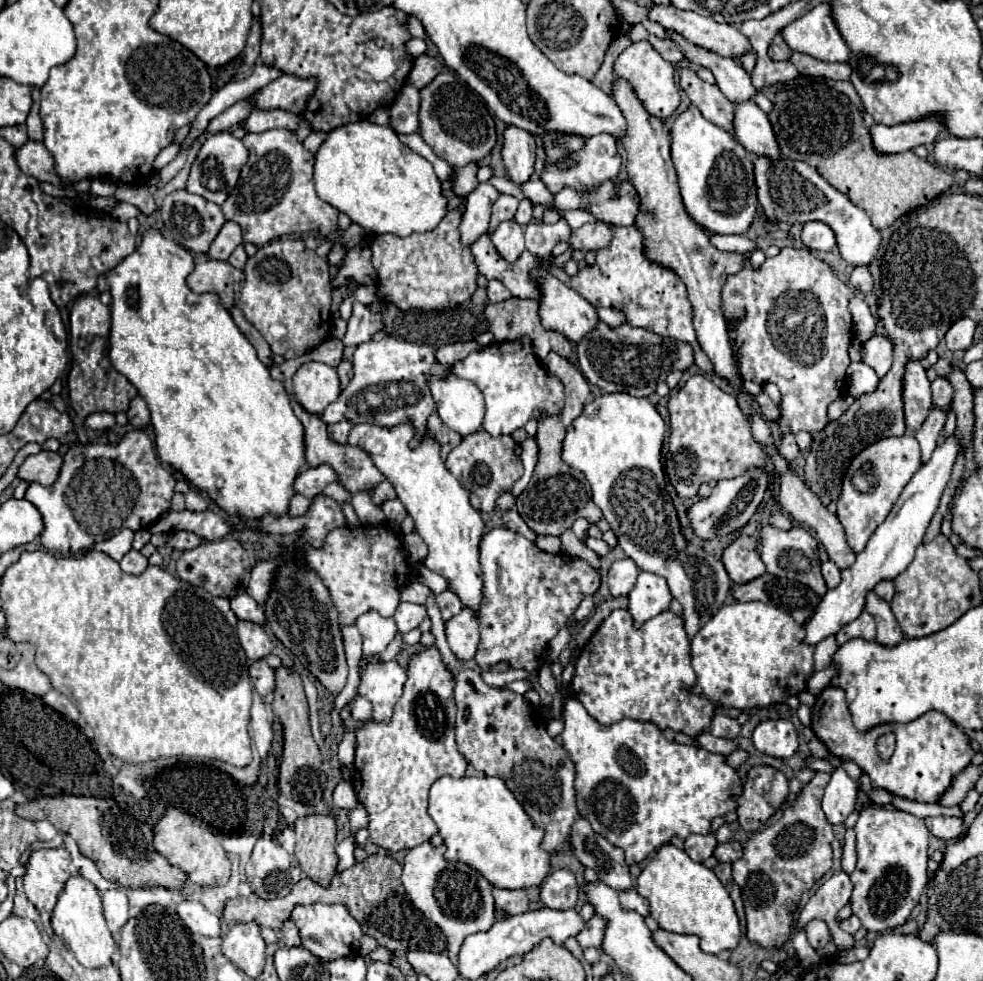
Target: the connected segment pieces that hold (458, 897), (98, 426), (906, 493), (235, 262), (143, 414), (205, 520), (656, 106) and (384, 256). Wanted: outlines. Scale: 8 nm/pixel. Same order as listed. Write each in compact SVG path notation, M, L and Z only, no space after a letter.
M429 842L409 850L403 860L401 882L411 898L413 906L423 912L447 938L447 952L457 962L457 952L469 934L485 932L493 926L495 902L491 896L491 884L471 866L445 860L445 846L433 846Z
M99 412L99 414L89 414L85 418L85 426L91 430L107 430L115 424L115 416L109 412Z
M955 436L947 438L945 444L937 446L931 460L915 472L915 476L903 488L897 504L893 506L893 510L889 512L885 522L875 530L867 548L857 554L857 562L849 570L843 570L841 584L837 588L827 590L827 594L821 598L819 606L815 608L813 616L803 624L803 628L805 628L803 642L805 644L815 646L823 638L835 636L845 624L853 622L863 612L865 590L871 590L877 582L881 582L885 578L893 580L897 574L901 574L901 570L905 570L911 564L911 560L915 558L915 548L921 544L921 540L929 528L929 522L939 506L939 498L949 482L951 468L957 458L957 450L961 450L961 446L957 446L957 438Z
M237 246L237 248L233 250L233 254L227 258L227 262L229 262L231 266L235 266L235 268L243 268L245 262L247 262L247 254L245 254L243 246Z
M135 396L133 402L129 404L127 418L129 418L129 424L135 426L135 428L143 428L143 426L149 424L151 414L149 414L149 408L147 408L147 404L145 404L145 400L141 396Z
M169 510L159 522L155 522L151 526L151 532L171 534L173 530L191 530L199 538L209 542L209 540L221 540L225 534L231 532L231 526L211 510L205 510L205 512L189 512L189 510L173 512L173 510Z
M647 40L633 42L619 54L619 58L615 62L615 76L629 80L631 86L637 90L637 96L641 98L643 106L649 110L649 114L653 114L661 120L671 116L675 112L675 108L679 106L679 88L675 84L675 66L671 62L663 60L661 54Z
M463 208L451 210L441 224L427 234L411 234L407 238L381 234L371 240L373 266L379 272L379 286L385 302L393 302L401 310L443 310L471 298L477 288L477 266L467 246L459 242L459 220Z

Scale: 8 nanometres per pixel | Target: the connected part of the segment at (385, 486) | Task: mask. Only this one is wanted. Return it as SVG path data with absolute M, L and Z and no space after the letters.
M383 480L379 486L375 486L373 488L373 492L371 492L371 498L373 498L373 502L375 504L381 504L383 500L391 500L391 498L395 498L397 494L395 494L395 490L393 490L393 486L387 482L387 480Z

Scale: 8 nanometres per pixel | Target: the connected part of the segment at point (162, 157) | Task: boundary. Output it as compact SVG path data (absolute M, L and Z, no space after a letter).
M177 142L169 144L169 146L167 146L167 148L165 148L157 158L155 158L155 164L153 164L155 170L161 170L163 166L167 166L167 164L169 164L169 162L179 154L179 152L181 152L181 144L177 144Z

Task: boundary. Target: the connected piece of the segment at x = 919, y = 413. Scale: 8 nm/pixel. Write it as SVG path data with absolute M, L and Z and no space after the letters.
M909 360L903 372L903 412L907 432L917 432L931 408L931 390L925 368L919 360Z

